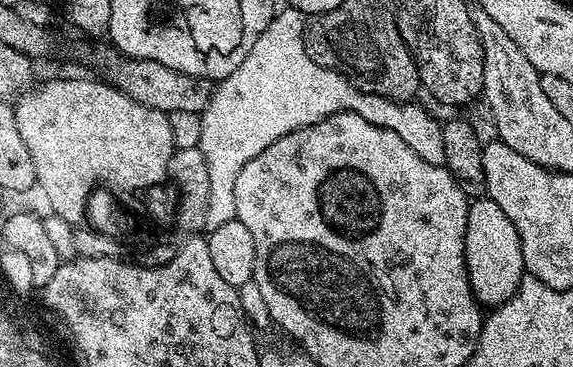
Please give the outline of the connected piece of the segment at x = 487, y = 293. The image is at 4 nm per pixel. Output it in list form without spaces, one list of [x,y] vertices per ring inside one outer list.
[[[489,197],[476,198],[467,207],[465,264],[475,301],[483,308],[505,304],[523,283],[525,267],[517,228],[513,228],[513,220]]]

